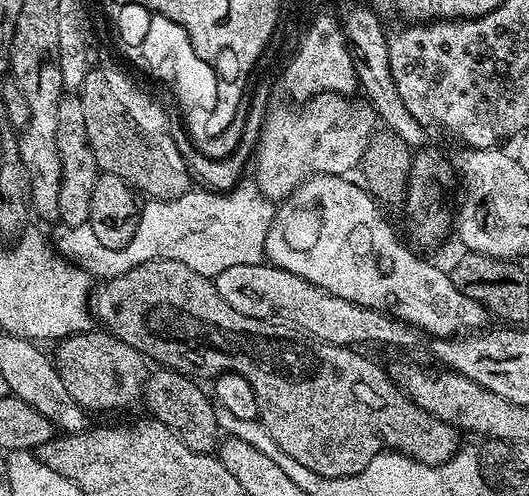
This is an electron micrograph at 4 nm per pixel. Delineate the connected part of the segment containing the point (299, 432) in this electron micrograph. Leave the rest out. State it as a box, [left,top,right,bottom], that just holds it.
[90,257,461,479]

